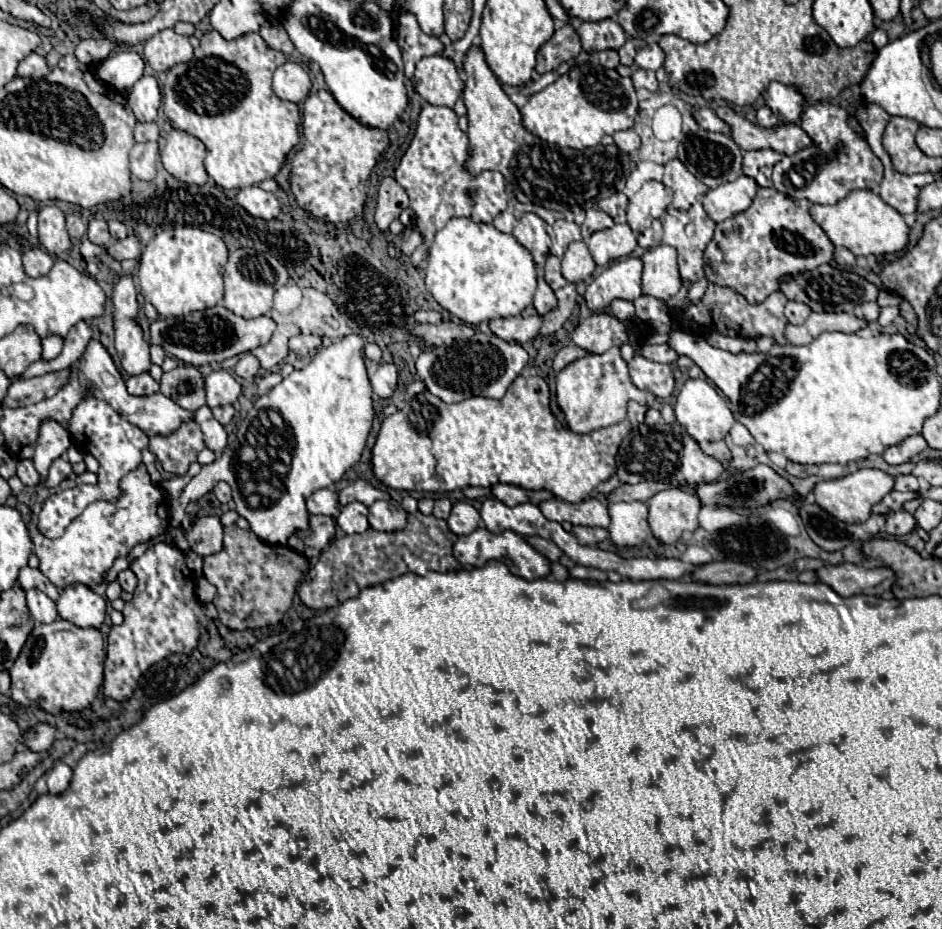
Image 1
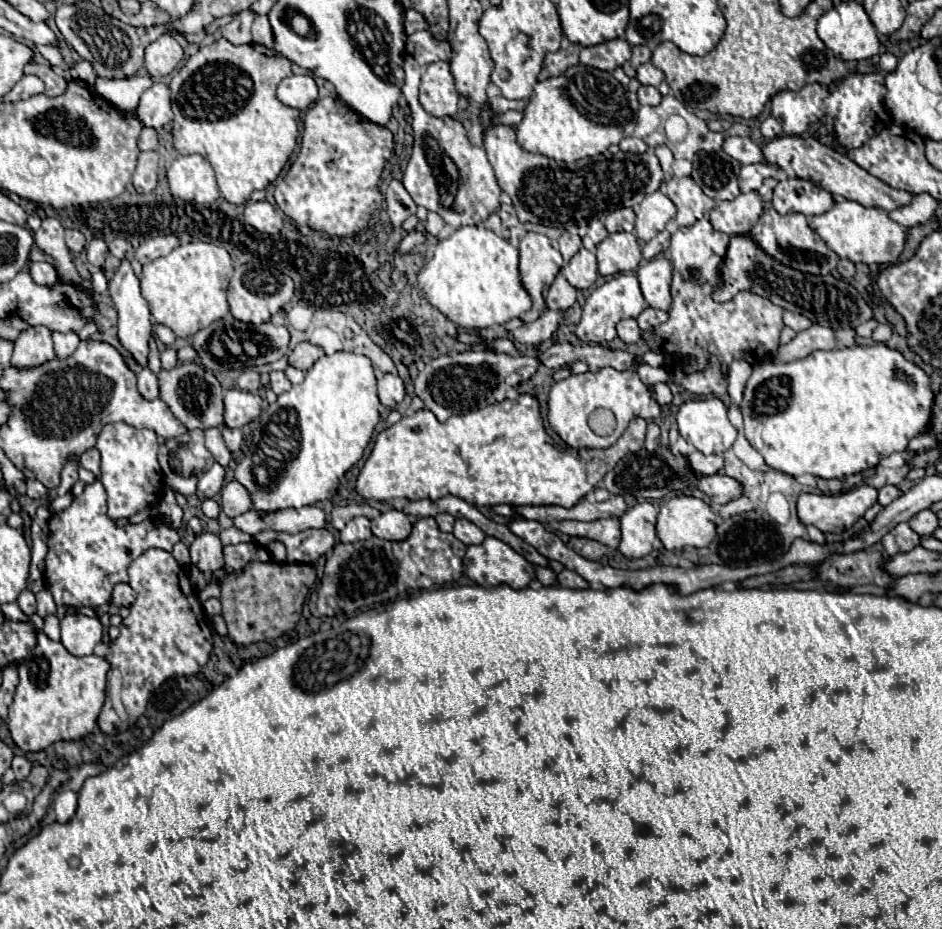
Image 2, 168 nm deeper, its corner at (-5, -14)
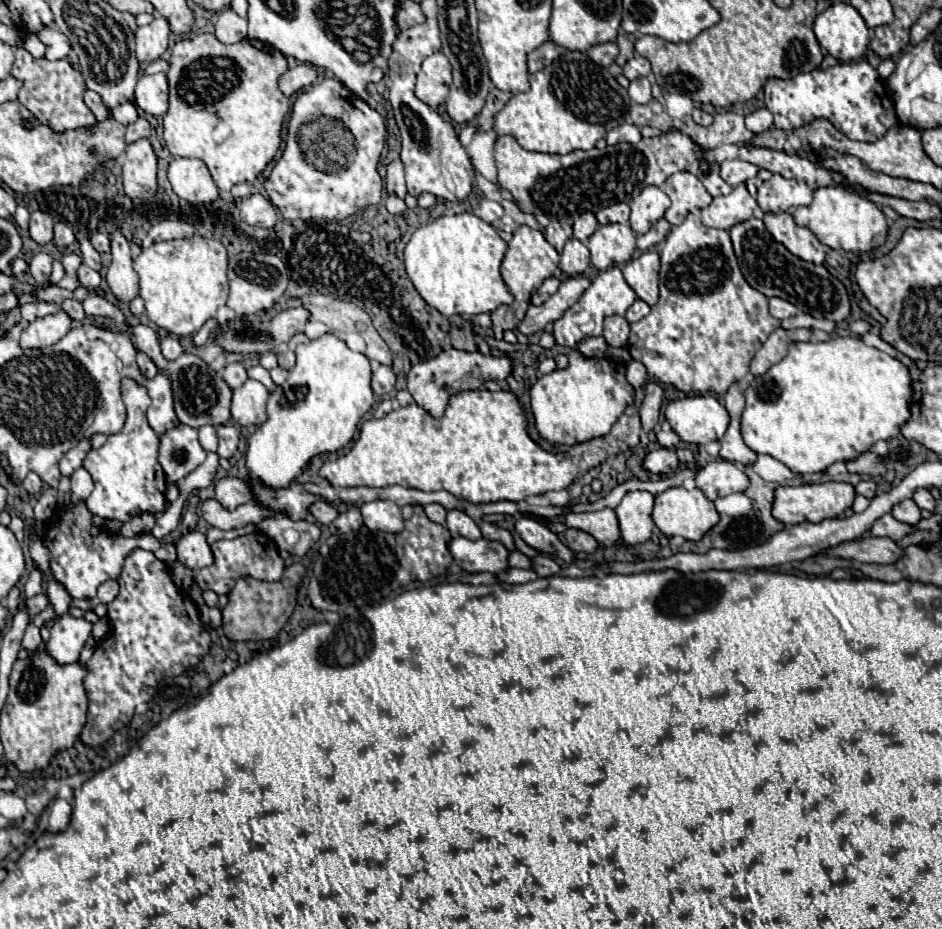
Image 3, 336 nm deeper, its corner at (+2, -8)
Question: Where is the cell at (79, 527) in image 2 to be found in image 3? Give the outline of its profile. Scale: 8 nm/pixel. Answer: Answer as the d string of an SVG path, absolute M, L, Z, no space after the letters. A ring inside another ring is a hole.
M85 503L75 507L65 507L53 519L47 521L45 547L51 553L51 571L59 583L63 583L71 597L93 599L97 595L97 587L109 579L119 579L123 561L133 549L157 551L161 541L143 533L141 537L121 537L117 533L107 533L91 523L91 513L85 509Z

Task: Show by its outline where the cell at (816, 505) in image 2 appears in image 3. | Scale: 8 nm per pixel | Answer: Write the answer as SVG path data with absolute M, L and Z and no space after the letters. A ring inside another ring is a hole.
M817 483L817 485L797 485L797 487L777 487L775 489L775 501L771 515L785 523L785 525L799 525L799 523L821 523L823 519L833 519L841 515L845 509L851 507L855 499L853 485L849 483Z

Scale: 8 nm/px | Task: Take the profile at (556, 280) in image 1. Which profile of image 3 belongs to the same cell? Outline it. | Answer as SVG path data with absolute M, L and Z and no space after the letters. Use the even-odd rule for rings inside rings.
M549 277L549 279L545 279L545 281L543 281L543 285L537 289L537 293L533 295L531 303L533 303L533 305L541 305L545 299L549 299L549 297L557 291L559 283L561 283L561 279L559 279L559 277Z

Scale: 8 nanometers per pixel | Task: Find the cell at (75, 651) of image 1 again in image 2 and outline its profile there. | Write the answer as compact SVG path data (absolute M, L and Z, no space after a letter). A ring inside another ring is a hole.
M38 631L38 643L34 651L20 663L20 683L16 687L14 701L10 705L10 717L8 717L8 729L14 739L14 743L22 751L40 751L54 741L74 741L82 739L96 727L98 713L106 699L106 673L110 669L110 663L104 657L88 655L88 657L74 657L60 641L48 639L42 631Z

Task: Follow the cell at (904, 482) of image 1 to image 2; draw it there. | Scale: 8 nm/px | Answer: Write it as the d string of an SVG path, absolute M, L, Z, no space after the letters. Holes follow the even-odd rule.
M886 485L886 487L882 487L880 491L878 491L878 503L880 505L888 505L888 503L892 503L894 499L898 499L902 495L902 491L896 487L896 485Z

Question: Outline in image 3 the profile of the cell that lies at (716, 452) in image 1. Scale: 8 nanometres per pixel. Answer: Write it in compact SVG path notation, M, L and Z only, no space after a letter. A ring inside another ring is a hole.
M657 449L657 451L649 451L645 455L645 459L641 461L641 467L647 469L649 473L669 473L675 471L677 467L681 467L681 461L677 459L675 451L671 449Z

